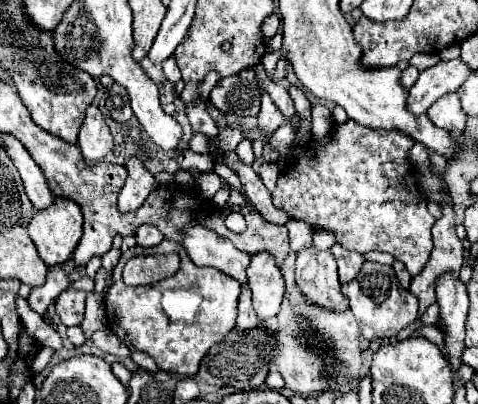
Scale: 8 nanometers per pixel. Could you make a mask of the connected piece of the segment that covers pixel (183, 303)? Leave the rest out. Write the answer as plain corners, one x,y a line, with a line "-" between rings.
173,243
173,251
181,257
179,271
149,287
129,287
121,281
121,269
127,259
123,255
113,269
113,283
105,295
107,325
129,349
151,355
161,371
193,377
207,351
235,327
241,285
221,271
197,267
181,245

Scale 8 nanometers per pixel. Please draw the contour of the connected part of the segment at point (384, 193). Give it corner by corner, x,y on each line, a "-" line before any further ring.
355,121
333,125
327,139
319,145
305,145
305,153
287,163
273,191
275,207
285,209
291,219
307,221
313,227
337,233
337,243
351,251
383,251
407,265
411,275
423,271
429,261
433,241
431,227
435,217
429,215
423,193
409,173
407,151
413,141
393,131
375,131

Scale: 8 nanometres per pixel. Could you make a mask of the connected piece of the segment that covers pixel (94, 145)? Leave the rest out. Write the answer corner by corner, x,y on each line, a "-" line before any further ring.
95,105
87,107
87,115
85,115
85,121
81,125
77,145
79,145
87,163
97,163
107,153
113,151
113,145
115,145
113,135
105,123
103,113

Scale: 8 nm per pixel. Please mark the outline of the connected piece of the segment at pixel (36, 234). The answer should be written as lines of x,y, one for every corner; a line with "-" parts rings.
57,197
47,209
35,211
31,223
29,223
29,237
33,239
41,259
53,267
53,265
61,265
65,263
71,253
75,251
79,239
83,233
83,215
81,215
81,207
75,205
75,201
65,199
65,197

